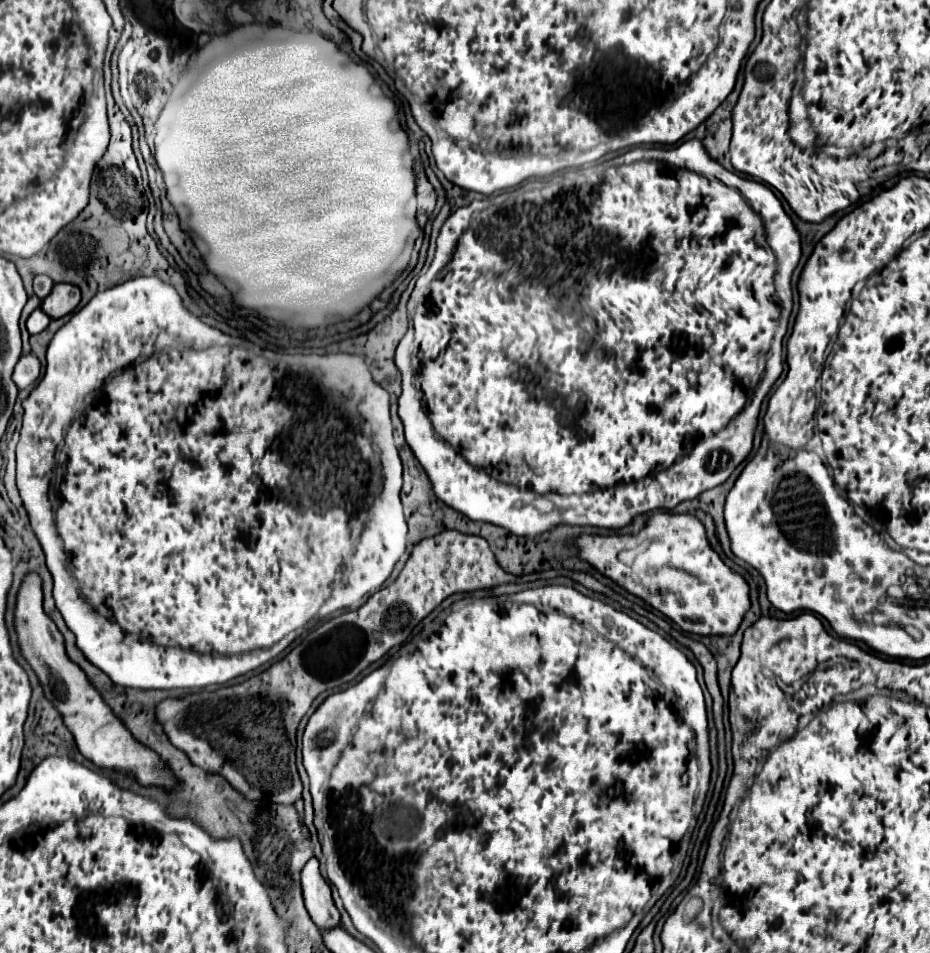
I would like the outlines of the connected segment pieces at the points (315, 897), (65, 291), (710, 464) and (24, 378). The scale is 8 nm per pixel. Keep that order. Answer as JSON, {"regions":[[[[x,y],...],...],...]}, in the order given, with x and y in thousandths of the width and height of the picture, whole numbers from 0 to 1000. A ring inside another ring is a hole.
{"regions":[[[[333,900],[325,913],[325,934],[327,934],[329,955],[335,963],[335,967],[344,976],[366,972],[366,957],[359,951],[355,930],[344,919],[340,900]]],[[[58,298],[52,313],[45,315],[45,325],[54,334],[67,334],[75,329],[86,317],[86,302],[80,298]]],[[[738,147],[723,157],[682,155],[649,172],[598,183],[581,197],[561,201],[555,197],[538,206],[511,209],[505,216],[492,218],[473,241],[469,269],[460,285],[447,295],[438,318],[440,345],[424,373],[432,396],[428,437],[434,445],[435,462],[458,493],[467,518],[508,546],[540,552],[551,560],[576,562],[598,550],[669,554],[684,539],[708,533],[723,535],[733,525],[744,525],[757,514],[781,506],[806,476],[817,424],[841,392],[841,355],[853,322],[849,290],[861,267],[860,246],[832,201],[813,189],[783,180],[761,164],[753,147]],[[826,260],[830,260],[830,277],[834,281],[826,281]],[[591,516],[600,518],[587,523],[596,529],[596,535],[581,539],[572,531],[572,525],[578,518],[585,520]]],[[[30,371],[30,374],[24,374],[15,386],[15,401],[19,407],[30,407],[39,401],[43,392],[43,380],[37,371]]]]}

